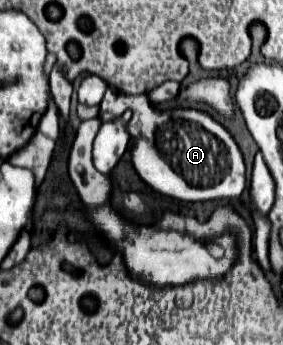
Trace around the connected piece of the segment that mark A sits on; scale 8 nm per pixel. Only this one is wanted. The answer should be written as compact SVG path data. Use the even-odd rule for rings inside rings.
M107 88L101 104L101 122L117 120L127 108L133 116L127 122L131 136L131 164L139 178L155 192L181 200L181 202L205 202L221 198L239 198L245 190L247 174L243 154L229 134L211 114L195 108L151 108L147 96L133 96Z

